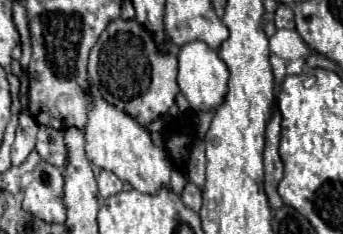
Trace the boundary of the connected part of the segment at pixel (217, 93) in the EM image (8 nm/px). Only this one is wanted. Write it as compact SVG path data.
M190 41L190 43L180 47L180 53L178 53L178 87L196 113L216 109L226 95L226 89L228 89L226 83L228 83L228 67L212 47L208 47L204 41Z

